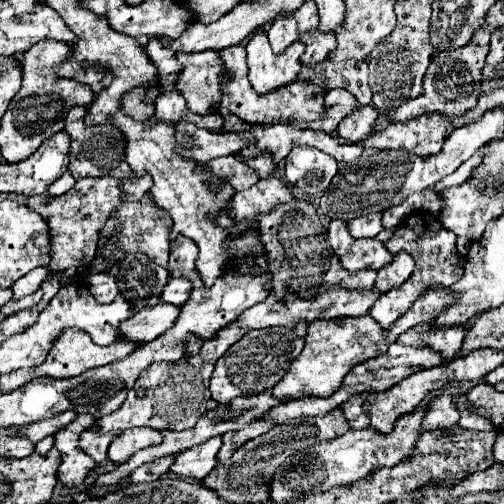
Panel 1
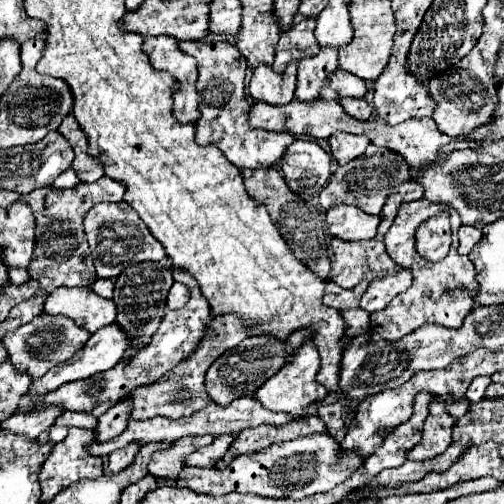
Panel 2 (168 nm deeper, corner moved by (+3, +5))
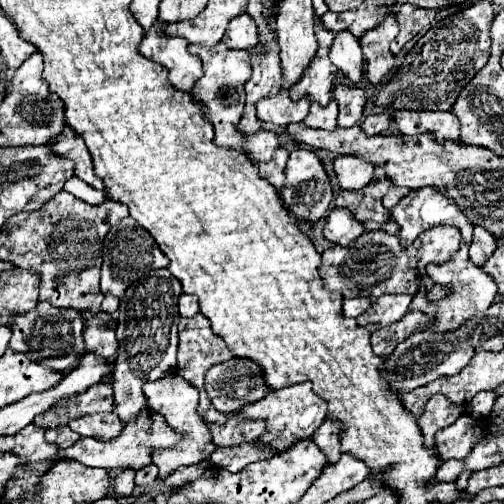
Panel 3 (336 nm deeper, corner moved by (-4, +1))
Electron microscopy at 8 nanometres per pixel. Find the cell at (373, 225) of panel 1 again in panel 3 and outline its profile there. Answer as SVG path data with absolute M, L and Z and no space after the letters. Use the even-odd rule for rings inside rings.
M334 207L326 217L326 225L322 233L326 241L344 247L344 245L350 245L358 235L362 235L364 229L362 229L362 223L352 219L352 213L348 209Z

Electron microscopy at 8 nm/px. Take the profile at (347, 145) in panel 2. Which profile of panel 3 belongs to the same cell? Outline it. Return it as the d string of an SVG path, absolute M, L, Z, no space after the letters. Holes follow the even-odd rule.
M338 155L334 159L334 173L340 189L344 191L360 191L372 181L374 167L356 159L356 155Z

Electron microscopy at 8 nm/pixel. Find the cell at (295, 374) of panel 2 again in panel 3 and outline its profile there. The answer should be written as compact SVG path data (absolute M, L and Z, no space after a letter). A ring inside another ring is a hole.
M298 383L298 385L278 389L278 391L270 391L264 399L256 403L248 403L238 415L240 419L248 419L248 421L256 421L256 419L266 421L266 431L256 441L256 447L268 445L272 453L278 455L292 449L298 441L308 439L326 419L326 407L324 407L324 401L312 391L310 383Z

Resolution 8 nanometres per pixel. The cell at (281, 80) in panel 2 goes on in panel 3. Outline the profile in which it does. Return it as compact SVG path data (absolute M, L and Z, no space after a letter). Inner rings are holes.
M280 91L276 97L260 99L260 103L256 103L256 107L258 107L260 121L270 121L284 129L290 123L304 121L308 115L310 103L308 103L308 99L300 99L300 103L292 103L288 93Z

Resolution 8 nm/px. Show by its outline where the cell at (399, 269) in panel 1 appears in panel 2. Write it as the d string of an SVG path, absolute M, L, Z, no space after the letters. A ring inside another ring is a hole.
M401 267L397 273L387 275L387 277L379 277L373 279L367 287L367 291L361 297L361 307L367 313L373 311L381 311L397 293L403 293L409 289L411 285L411 269L409 267Z

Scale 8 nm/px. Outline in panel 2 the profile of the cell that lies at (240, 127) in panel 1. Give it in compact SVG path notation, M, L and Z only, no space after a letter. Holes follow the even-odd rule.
M181 41L181 51L197 59L197 93L201 119L197 123L197 143L215 145L235 167L239 169L261 169L273 167L285 149L297 139L291 133L261 131L247 123L247 99L243 93L245 79L245 57L229 41Z

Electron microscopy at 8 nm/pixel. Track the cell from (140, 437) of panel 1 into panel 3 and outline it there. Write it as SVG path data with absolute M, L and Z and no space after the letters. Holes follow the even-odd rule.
M122 471L116 475L116 479L112 481L112 487L118 497L130 497L134 493L134 487L136 487L134 475L136 475L136 471Z

